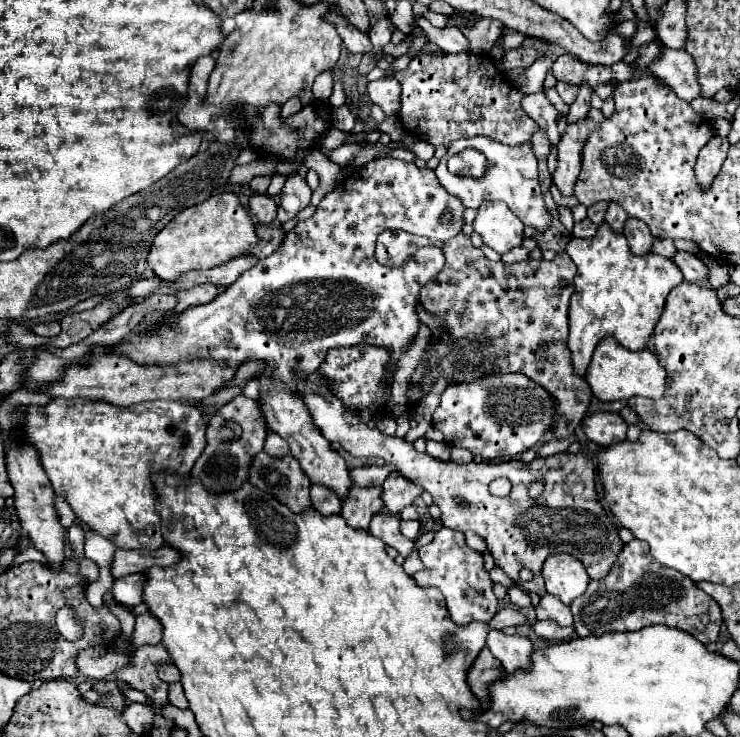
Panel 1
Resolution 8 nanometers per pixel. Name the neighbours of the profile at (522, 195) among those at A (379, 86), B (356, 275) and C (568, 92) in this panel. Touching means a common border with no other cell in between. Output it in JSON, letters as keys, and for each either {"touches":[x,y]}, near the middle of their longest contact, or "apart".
{"A":"apart","B":{"touches":[448,191]},"C":"apart"}

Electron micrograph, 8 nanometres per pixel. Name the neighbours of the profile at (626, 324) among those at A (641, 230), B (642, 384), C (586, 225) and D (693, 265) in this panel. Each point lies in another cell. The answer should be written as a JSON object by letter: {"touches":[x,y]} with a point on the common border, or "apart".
{"A":{"touches":[630,248]},"B":{"touches":[617,340]},"C":{"touches":[587,237]},"D":{"touches":[678,268]}}

